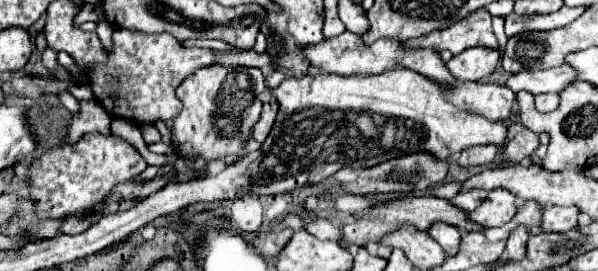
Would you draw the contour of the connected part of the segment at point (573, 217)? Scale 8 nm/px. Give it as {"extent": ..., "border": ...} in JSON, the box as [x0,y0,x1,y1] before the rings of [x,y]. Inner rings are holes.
{"extent":[543,206,579,232],"border":[[[547,206],[543,210],[543,232],[569,232],[577,226],[579,210],[575,206]]]}

